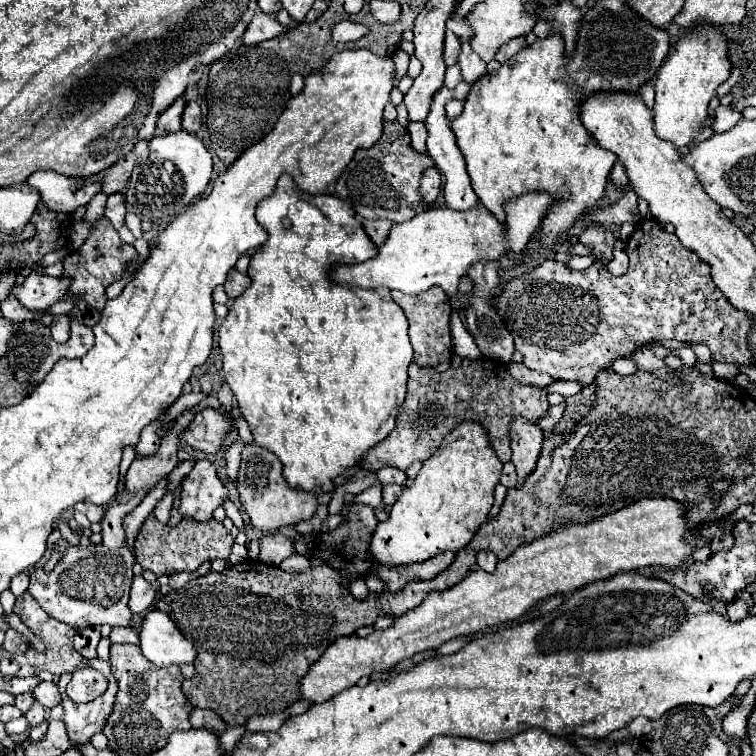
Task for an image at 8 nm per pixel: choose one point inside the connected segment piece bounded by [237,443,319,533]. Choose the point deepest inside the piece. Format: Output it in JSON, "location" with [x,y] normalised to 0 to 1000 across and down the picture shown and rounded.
{"location":[357,665]}

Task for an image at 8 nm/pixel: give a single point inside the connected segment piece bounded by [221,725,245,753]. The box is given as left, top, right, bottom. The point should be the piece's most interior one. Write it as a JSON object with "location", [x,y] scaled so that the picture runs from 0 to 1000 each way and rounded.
{"location":[308,971]}

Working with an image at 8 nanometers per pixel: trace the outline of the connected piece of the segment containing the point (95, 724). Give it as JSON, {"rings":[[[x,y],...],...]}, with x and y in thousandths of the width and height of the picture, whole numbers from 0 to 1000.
{"rings":[[[120,872],[118,877],[120,877],[120,882],[126,882],[128,888],[134,888],[144,898],[144,909],[134,922],[128,922],[112,933],[102,933],[102,930],[91,927],[91,922],[86,919],[86,906],[91,901],[91,893],[83,893],[75,903],[78,914],[83,917],[83,930],[81,930],[83,933],[83,948],[81,948],[81,954],[86,956],[94,980],[99,980],[104,985],[118,983],[120,972],[136,967],[136,959],[142,956],[142,948],[149,938],[149,927],[155,919],[155,901],[147,893],[144,874]]]}

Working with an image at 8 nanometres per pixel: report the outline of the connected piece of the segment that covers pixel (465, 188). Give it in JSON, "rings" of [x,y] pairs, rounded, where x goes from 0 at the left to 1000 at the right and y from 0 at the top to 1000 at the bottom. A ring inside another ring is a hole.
{"rings":[[[607,110],[607,115],[602,120],[591,118],[586,112],[586,118],[581,123],[575,123],[575,128],[570,131],[570,144],[567,144],[567,152],[565,157],[560,160],[562,168],[565,168],[565,202],[567,208],[575,213],[575,221],[586,229],[589,234],[589,242],[586,242],[586,261],[589,261],[589,271],[597,274],[597,276],[623,276],[634,263],[631,258],[626,255],[623,250],[623,242],[620,242],[620,231],[618,231],[618,224],[615,224],[615,210],[602,189],[602,179],[597,173],[597,165],[591,160],[591,152],[589,152],[589,139],[599,131],[599,128],[618,128],[620,123],[620,115],[618,110]]]}

